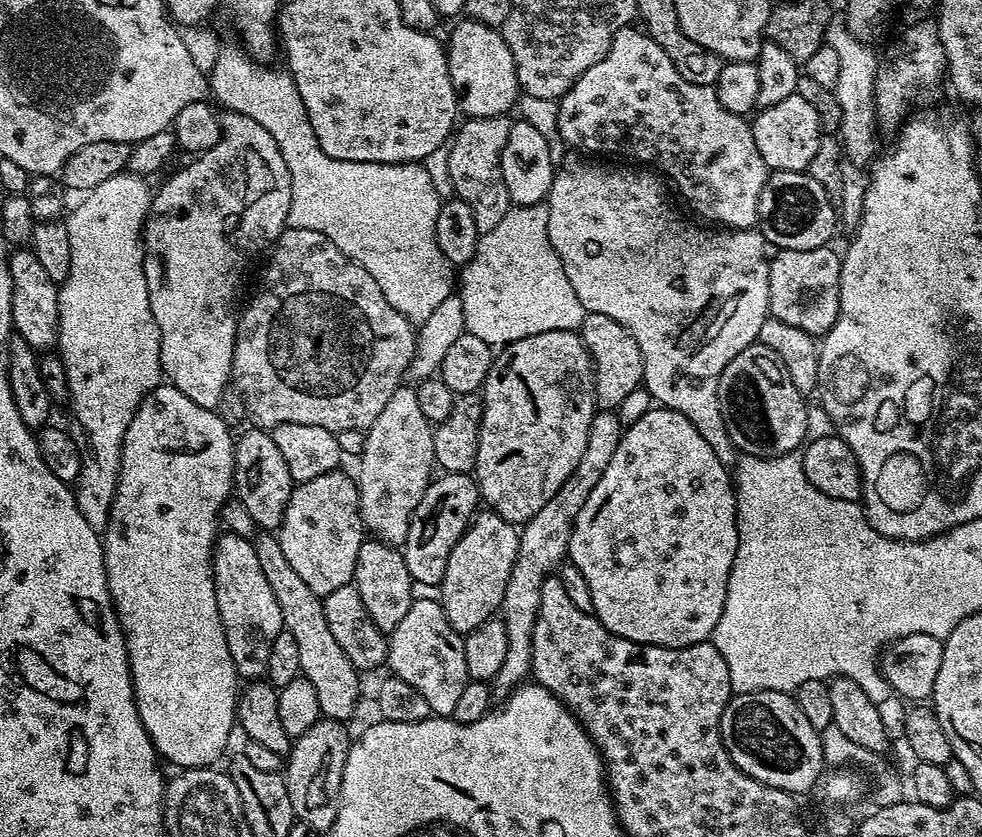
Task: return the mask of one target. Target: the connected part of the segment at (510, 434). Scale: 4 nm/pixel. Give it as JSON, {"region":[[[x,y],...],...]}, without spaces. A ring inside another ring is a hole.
{"region":[[[550,330],[534,334],[506,345],[495,353],[488,377],[484,379],[484,409],[478,412],[480,433],[474,479],[481,501],[506,522],[517,526],[528,523],[574,474],[582,450],[586,450],[586,434],[598,411],[594,399],[594,369],[588,348],[575,331]]]}

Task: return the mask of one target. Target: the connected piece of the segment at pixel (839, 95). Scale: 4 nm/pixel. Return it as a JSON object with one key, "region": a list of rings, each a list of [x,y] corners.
{"region":[[[833,18],[828,24],[828,34],[826,42],[838,54],[838,82],[834,89],[836,95],[836,104],[840,107],[840,136],[842,141],[842,152],[852,164],[871,165],[874,160],[872,151],[876,148],[876,132],[872,129],[872,120],[874,124],[874,115],[876,113],[876,70],[878,59],[871,52],[869,45],[860,41],[848,29],[845,21],[840,18]]]}

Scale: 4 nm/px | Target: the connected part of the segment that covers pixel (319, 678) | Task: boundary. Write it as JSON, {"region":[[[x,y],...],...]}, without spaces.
{"region":[[[257,531],[254,543],[262,575],[266,582],[270,582],[270,590],[274,590],[274,598],[278,598],[278,610],[282,610],[283,631],[290,633],[294,638],[294,646],[298,646],[301,673],[314,686],[321,713],[330,720],[347,721],[347,716],[355,710],[356,699],[360,696],[361,673],[352,665],[350,658],[342,654],[342,646],[338,646],[338,641],[330,631],[323,599],[316,596],[314,590],[302,582],[294,566],[286,562],[286,554],[282,554],[279,539],[271,531]]]}

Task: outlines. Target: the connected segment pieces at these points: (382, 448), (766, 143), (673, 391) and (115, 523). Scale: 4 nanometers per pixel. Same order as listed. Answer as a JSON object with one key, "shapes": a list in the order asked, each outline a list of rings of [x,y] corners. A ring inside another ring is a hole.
{"shapes":[[[[401,386],[390,394],[382,414],[366,430],[358,457],[360,473],[355,473],[360,492],[360,518],[377,540],[393,546],[403,545],[410,530],[412,513],[434,476],[433,425],[418,406],[415,387]]],[[[797,94],[778,102],[778,106],[759,109],[755,116],[751,121],[754,146],[758,146],[764,165],[772,172],[807,170],[822,139],[819,110],[803,94]]],[[[572,160],[565,168],[557,167],[552,177],[552,188],[546,197],[549,241],[557,251],[558,258],[561,259],[562,266],[565,268],[566,277],[570,280],[585,313],[597,312],[606,314],[606,318],[614,318],[614,322],[623,326],[632,335],[634,342],[638,342],[638,350],[642,354],[644,363],[642,384],[645,389],[648,387],[649,394],[656,399],[653,401],[659,407],[669,408],[687,418],[694,426],[694,430],[698,430],[698,434],[702,434],[702,438],[706,438],[706,442],[712,447],[714,454],[718,454],[720,461],[725,466],[732,466],[738,459],[738,452],[732,447],[732,439],[726,430],[726,422],[722,422],[722,410],[718,402],[718,382],[722,370],[726,370],[729,362],[738,354],[742,354],[742,350],[746,350],[759,341],[762,322],[766,322],[770,318],[768,306],[768,265],[770,260],[767,255],[764,257],[766,241],[764,235],[755,227],[704,226],[708,228],[699,228],[696,224],[687,224],[668,205],[668,200],[664,197],[665,181],[651,171],[640,171],[644,172],[631,172],[628,168],[599,168],[598,165],[591,164],[588,160]]],[[[157,384],[128,421],[108,524],[102,529],[108,592],[124,631],[136,709],[157,753],[180,770],[215,765],[237,723],[238,673],[218,614],[212,581],[212,545],[218,535],[220,505],[234,488],[234,436],[228,433],[223,418],[216,415],[220,414],[190,402],[171,384]]]]}

